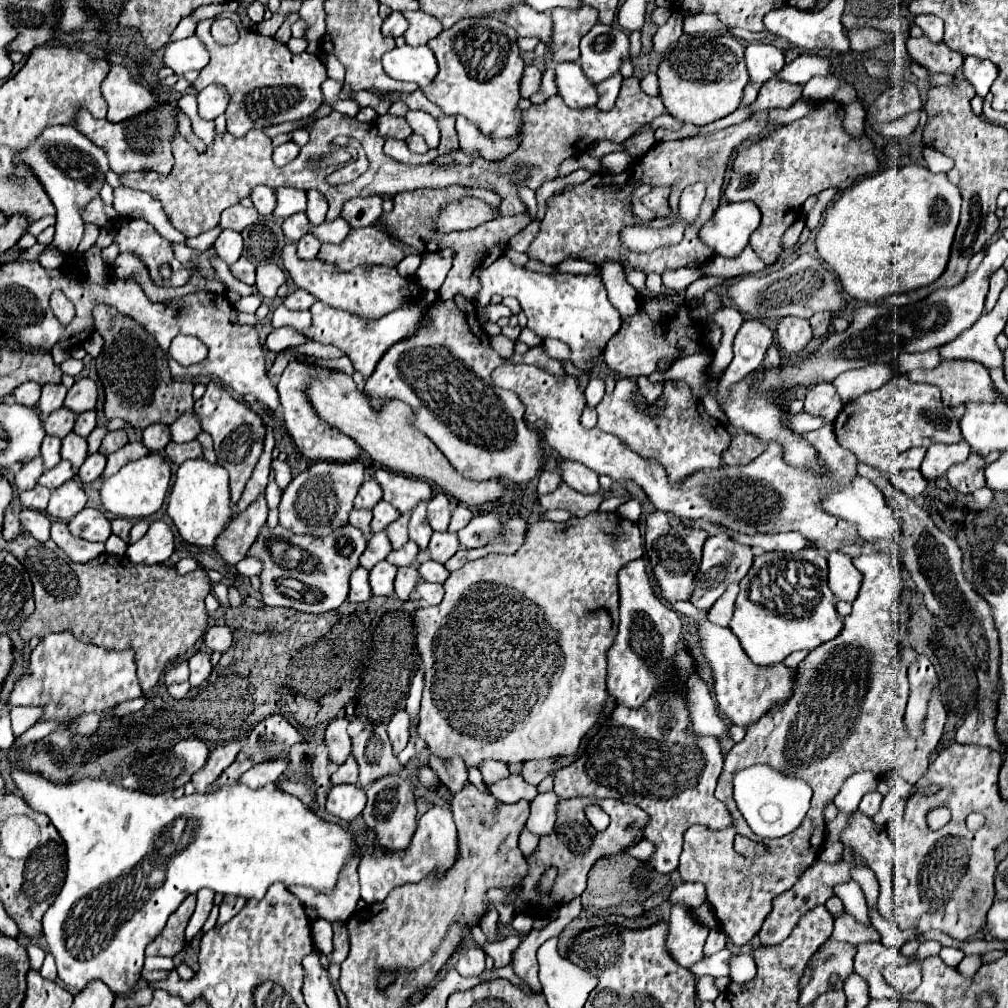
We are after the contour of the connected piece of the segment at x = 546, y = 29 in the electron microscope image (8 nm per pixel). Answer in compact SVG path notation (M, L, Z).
M519 3L507 11L493 11L491 17L513 27L519 37L537 35L543 43L549 43L549 39L551 39L551 25L553 25L551 17L531 9L525 3Z

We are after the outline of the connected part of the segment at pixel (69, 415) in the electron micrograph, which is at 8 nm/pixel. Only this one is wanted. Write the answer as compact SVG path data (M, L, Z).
M61 407L57 411L53 411L47 419L43 419L43 429L47 435L55 435L59 439L63 439L67 433L71 433L75 425L75 413L69 411L67 407Z

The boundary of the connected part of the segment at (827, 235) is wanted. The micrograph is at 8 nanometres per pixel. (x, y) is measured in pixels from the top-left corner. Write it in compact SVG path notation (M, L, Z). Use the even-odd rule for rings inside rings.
M909 163L909 165L899 167L899 169L885 169L885 171L869 175L863 181L847 187L845 191L841 191L839 199L833 201L827 207L825 221L819 227L817 241L815 241L817 243L817 251L819 251L821 259L835 271L835 275L841 281L841 285L843 285L843 289L845 289L847 295L851 295L851 297L855 297L859 301L877 303L877 301L883 301L885 297L889 297L893 293L907 293L911 289L919 289L919 287L931 285L931 283L935 283L943 275L943 271L947 267L947 261L949 261L949 253L951 253L951 243L953 243L953 237L955 237L955 229L957 229L957 223L959 223L959 209L961 209L961 191L959 191L959 187L955 187L955 185L951 185L947 181L945 173L931 173L925 165L917 165L917 163Z

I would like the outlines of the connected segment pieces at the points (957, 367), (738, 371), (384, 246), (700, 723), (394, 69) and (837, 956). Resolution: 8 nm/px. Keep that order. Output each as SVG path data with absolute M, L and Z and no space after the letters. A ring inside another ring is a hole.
M943 361L935 369L907 373L913 383L929 383L941 389L945 407L957 407L967 401L997 401L993 381L987 369L975 361Z
M745 321L733 343L733 361L719 383L719 405L727 399L729 387L747 373L761 367L767 349L773 345L773 331L761 321Z
M373 225L367 229L353 229L339 245L323 243L317 257L325 263L339 265L343 271L351 271L359 265L395 267L405 255L397 245L393 245L387 233Z
M693 673L687 695L691 701L691 731L697 735L729 737L729 725L719 717L709 689L705 681L701 681L699 673Z
M427 45L395 47L383 55L383 69L391 79L425 87L437 75L435 55Z
M827 939L821 945L819 953L815 955L815 961L813 961L815 969L809 983L803 987L799 1003L809 1005L817 995L821 995L827 987L831 987L831 981L829 981L831 975L837 975L841 979L835 983L841 989L843 979L847 979L847 975L853 971L853 957L855 957L853 945Z

